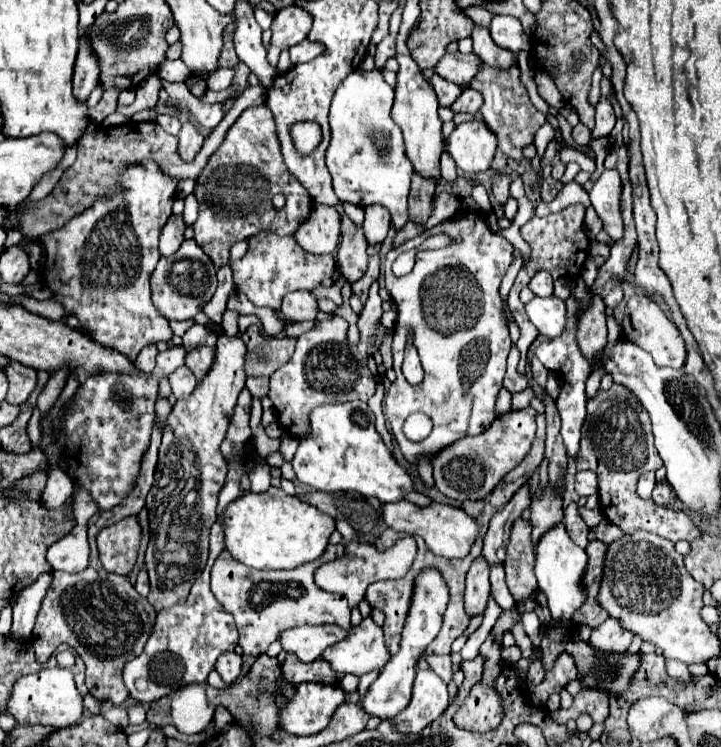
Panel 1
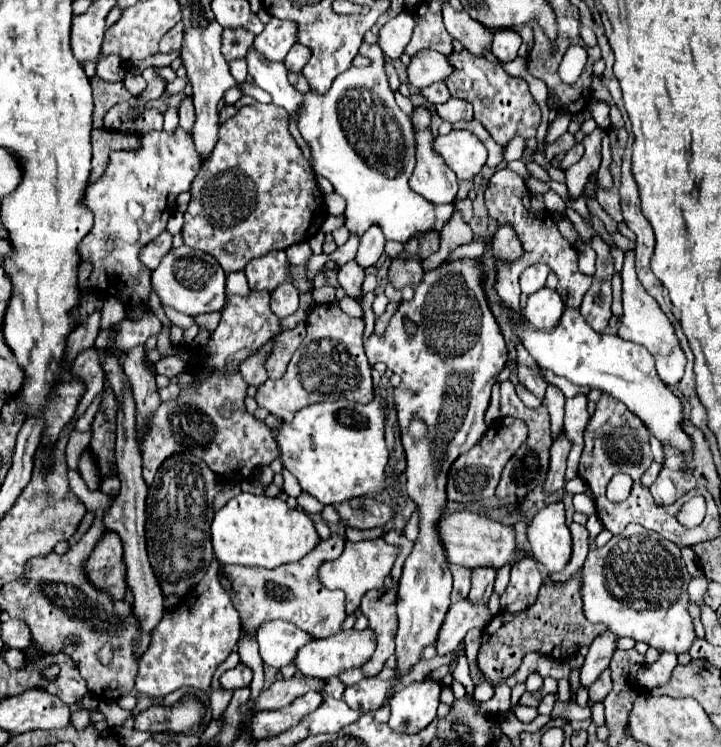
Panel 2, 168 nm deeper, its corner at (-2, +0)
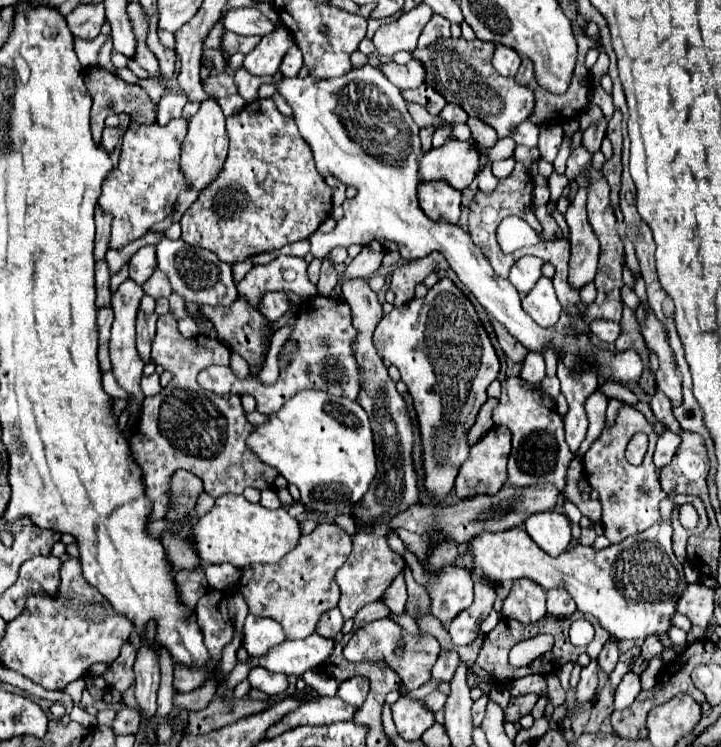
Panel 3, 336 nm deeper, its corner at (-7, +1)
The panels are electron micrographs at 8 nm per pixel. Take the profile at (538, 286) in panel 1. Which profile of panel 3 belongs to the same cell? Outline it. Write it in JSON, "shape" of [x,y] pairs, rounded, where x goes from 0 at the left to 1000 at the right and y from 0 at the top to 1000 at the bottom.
{"shape":[[[725,343],[709,359],[706,378],[720,388],[720,394],[731,394],[745,380],[745,375],[753,369],[750,367],[750,356],[753,353],[756,353],[753,348],[745,348],[739,343]]]}

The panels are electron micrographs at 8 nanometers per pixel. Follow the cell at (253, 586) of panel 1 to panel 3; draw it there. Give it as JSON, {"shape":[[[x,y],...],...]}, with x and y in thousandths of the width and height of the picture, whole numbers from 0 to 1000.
{"shape":[[[442,701],[431,715],[417,718],[417,728],[390,750],[390,755],[345,755],[334,760],[331,793],[345,819],[384,830],[401,857],[437,849],[442,827],[467,814],[473,790],[462,776],[465,766],[487,739],[487,718],[465,701]]]}

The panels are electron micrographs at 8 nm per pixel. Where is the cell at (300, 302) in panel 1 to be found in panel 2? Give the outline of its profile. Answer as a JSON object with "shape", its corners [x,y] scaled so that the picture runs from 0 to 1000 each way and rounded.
{"shape":[[[402,379],[388,382],[388,387],[377,390],[374,411],[377,411],[377,419],[383,424],[399,424],[399,422],[411,419],[411,414],[413,414],[413,390]]]}

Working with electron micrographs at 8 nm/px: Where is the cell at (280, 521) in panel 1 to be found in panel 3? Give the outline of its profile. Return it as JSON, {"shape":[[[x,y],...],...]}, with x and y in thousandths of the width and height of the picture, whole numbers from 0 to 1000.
{"shape":[[[315,661],[298,669],[293,685],[279,691],[268,707],[273,736],[282,752],[287,755],[309,755],[318,752],[326,760],[337,760],[354,752],[381,755],[395,742],[401,742],[417,720],[417,701],[401,691],[398,680],[373,683],[362,675],[351,675],[340,669],[340,664]]]}

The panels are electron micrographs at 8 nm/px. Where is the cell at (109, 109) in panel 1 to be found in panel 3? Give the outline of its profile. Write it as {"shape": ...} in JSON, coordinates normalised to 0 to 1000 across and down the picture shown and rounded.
{"shape":[[[132,88],[123,94],[115,94],[123,126],[129,131],[129,145],[126,145],[126,177],[129,177],[129,187],[137,190],[140,187],[140,177],[146,171],[146,158],[151,153],[182,153],[182,158],[193,166],[215,166],[218,163],[218,142],[209,137],[207,126],[190,115],[190,112],[176,112],[171,110],[162,99],[154,99],[151,94]]]}

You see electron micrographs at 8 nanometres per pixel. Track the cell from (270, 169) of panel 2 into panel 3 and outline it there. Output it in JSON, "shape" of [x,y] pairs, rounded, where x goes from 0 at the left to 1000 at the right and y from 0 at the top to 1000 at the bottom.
{"shape":[[[354,134],[343,139],[334,150],[315,155],[318,179],[318,206],[304,236],[276,257],[276,265],[262,276],[251,292],[254,321],[268,329],[287,332],[315,353],[329,353],[345,348],[348,343],[376,337],[406,327],[412,321],[429,319],[440,305],[459,289],[459,252],[454,252],[448,236],[442,236],[434,206],[423,187],[417,187],[412,169],[404,155],[393,155],[379,134]]]}

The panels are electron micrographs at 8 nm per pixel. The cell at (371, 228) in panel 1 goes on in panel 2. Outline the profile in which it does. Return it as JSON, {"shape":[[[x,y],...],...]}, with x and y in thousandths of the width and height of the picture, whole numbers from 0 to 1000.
{"shape":[[[527,304],[510,307],[499,320],[499,331],[497,331],[497,339],[494,339],[494,352],[499,352],[499,357],[505,357],[505,360],[521,355],[521,349],[533,339],[533,325],[535,325],[535,320],[533,320]]]}

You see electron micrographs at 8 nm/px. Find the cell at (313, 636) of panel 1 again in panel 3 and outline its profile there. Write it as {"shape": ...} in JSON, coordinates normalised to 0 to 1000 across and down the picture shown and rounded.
{"shape":[[[351,822],[343,825],[337,846],[340,846],[340,854],[337,854],[340,870],[356,881],[373,876],[379,865],[387,865],[398,857],[390,835],[373,827],[356,827]]]}

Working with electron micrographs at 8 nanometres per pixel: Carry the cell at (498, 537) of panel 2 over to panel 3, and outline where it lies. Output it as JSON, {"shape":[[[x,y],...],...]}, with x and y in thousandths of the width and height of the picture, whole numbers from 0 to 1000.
{"shape":[[[920,669],[920,699],[836,736],[803,728],[773,747],[756,744],[756,739],[750,739],[750,734],[745,734],[745,728],[734,723],[734,715],[723,704],[695,712],[673,710],[656,718],[656,723],[648,726],[645,734],[656,744],[656,760],[684,774],[687,779],[734,774],[750,782],[756,790],[775,784],[789,790],[789,795],[800,806],[800,817],[825,825],[850,854],[914,854],[933,841],[931,827],[939,822],[939,806],[956,784],[947,755],[942,752],[931,731],[931,701],[925,696],[931,680],[933,675],[928,669]]]}

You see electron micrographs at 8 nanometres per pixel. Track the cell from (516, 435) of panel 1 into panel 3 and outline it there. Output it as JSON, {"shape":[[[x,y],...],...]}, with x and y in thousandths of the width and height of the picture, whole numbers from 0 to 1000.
{"shape":[[[684,570],[662,594],[656,594],[650,613],[637,629],[631,643],[631,661],[645,669],[664,661],[689,661],[703,643],[703,613],[709,605],[709,576],[700,570]]]}

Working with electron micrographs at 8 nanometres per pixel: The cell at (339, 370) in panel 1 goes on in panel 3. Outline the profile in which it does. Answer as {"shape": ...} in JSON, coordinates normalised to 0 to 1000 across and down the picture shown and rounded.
{"shape":[[[437,396],[417,407],[409,442],[404,444],[404,452],[415,458],[415,469],[412,469],[412,474],[406,474],[404,490],[390,495],[390,503],[379,517],[359,514],[354,509],[354,503],[345,503],[343,509],[329,509],[329,503],[315,490],[284,493],[276,503],[276,514],[284,522],[293,522],[298,527],[340,527],[340,525],[345,525],[348,530],[354,530],[356,549],[365,554],[390,549],[390,544],[401,533],[406,533],[412,525],[429,522],[429,519],[495,535],[498,522],[501,522],[501,493],[492,482],[492,469],[490,469],[492,447],[495,447],[495,442],[490,439],[487,412],[481,406],[462,402],[462,399],[451,399],[451,396]]]}

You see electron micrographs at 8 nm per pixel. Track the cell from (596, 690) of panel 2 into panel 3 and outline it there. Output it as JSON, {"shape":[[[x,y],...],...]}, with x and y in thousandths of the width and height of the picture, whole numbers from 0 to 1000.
{"shape":[[[850,854],[836,865],[836,870],[831,873],[831,892],[834,892],[834,897],[845,905],[847,900],[850,900],[850,894],[853,894],[853,889],[856,889],[856,881],[859,881],[859,867],[856,867],[856,862],[850,859]]]}

